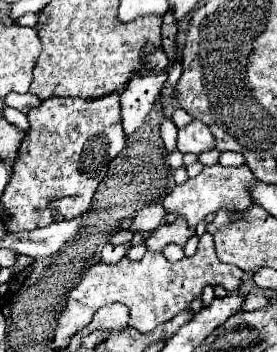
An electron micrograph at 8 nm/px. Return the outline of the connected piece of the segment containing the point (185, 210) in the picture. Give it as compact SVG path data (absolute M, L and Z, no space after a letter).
M221 164L215 166L205 166L201 170L201 174L197 174L195 178L189 178L187 182L175 186L165 198L163 198L163 208L167 208L169 214L177 214L183 216L189 224L189 228L195 228L201 220L205 220L207 214L217 212L221 208L227 208L231 212L247 212L253 206L251 200L251 184L255 184L257 178L251 172L251 168L247 168L247 164L239 166L239 168L225 168Z

